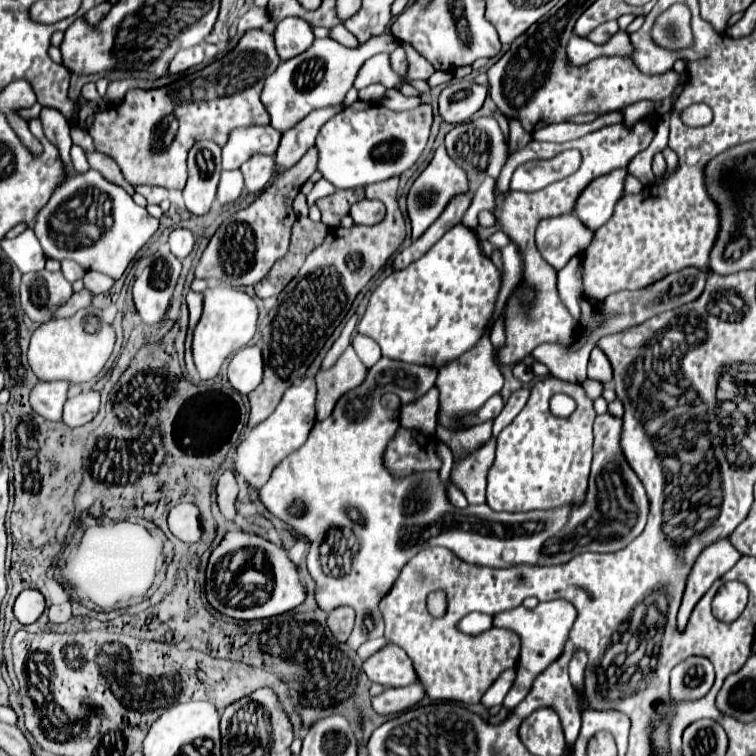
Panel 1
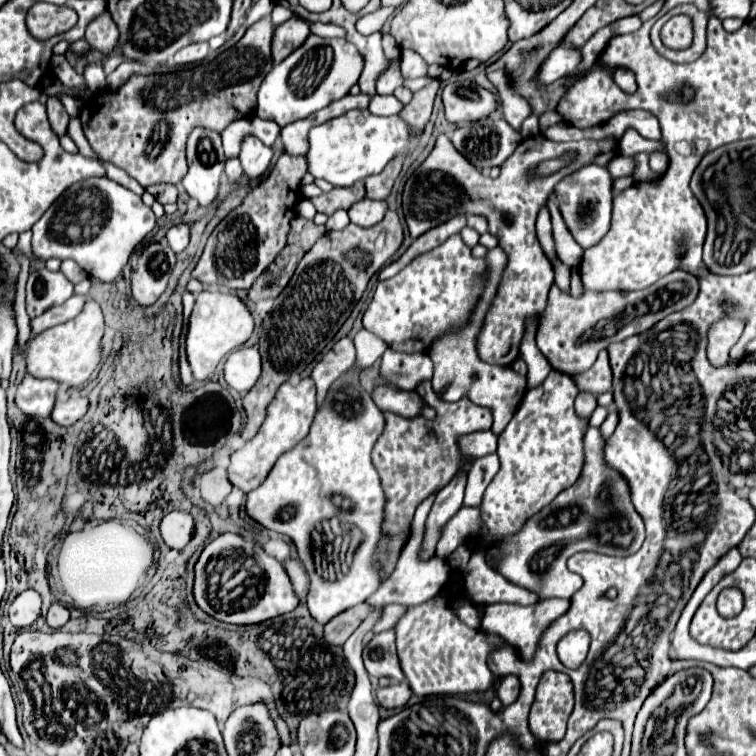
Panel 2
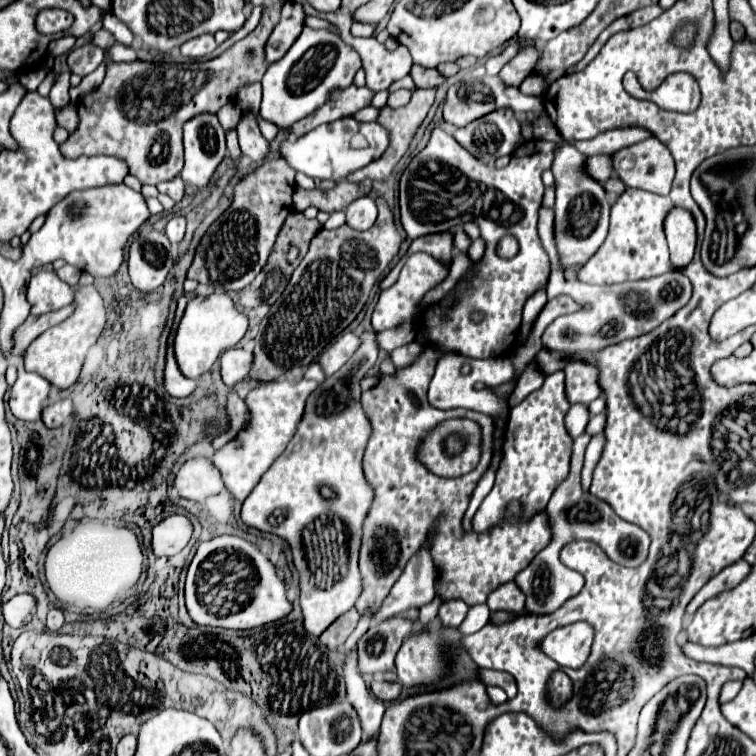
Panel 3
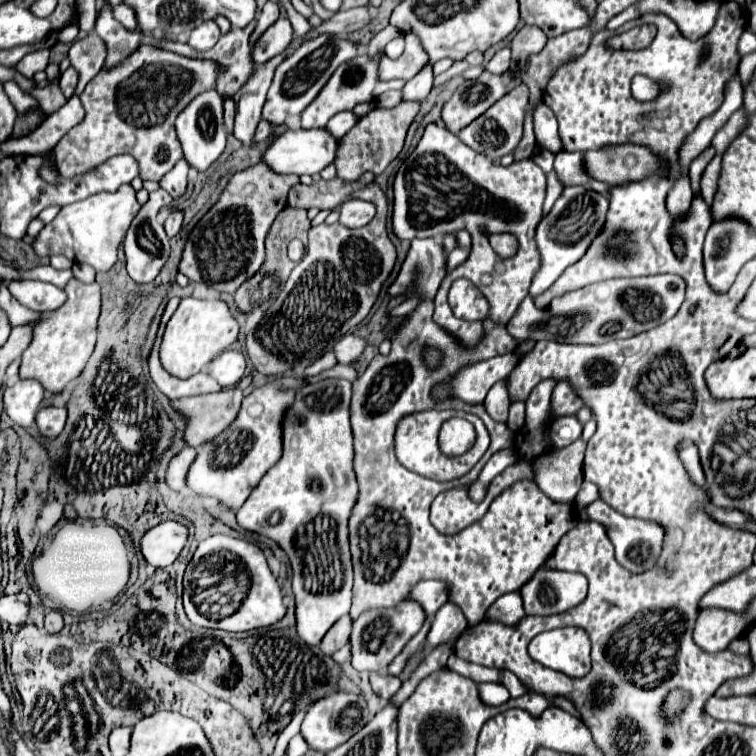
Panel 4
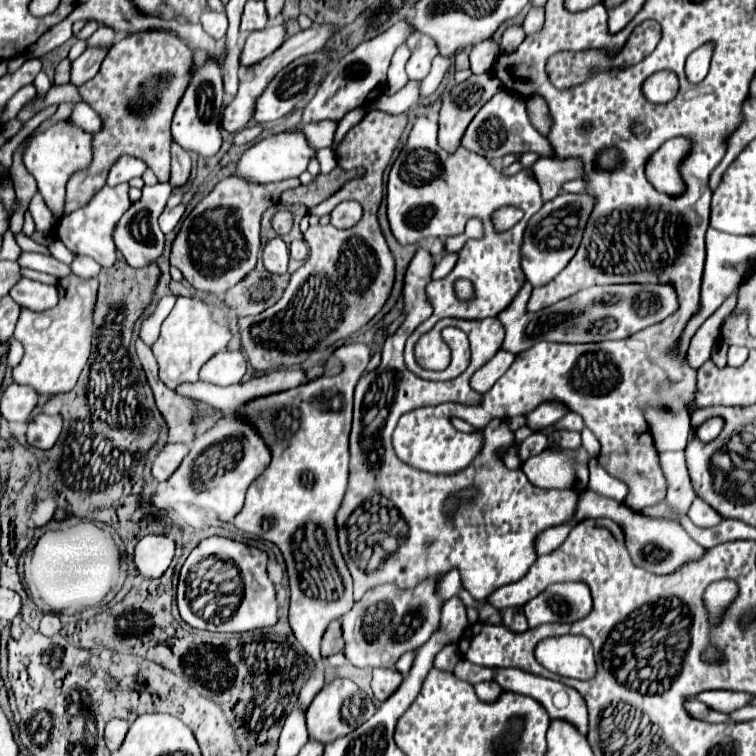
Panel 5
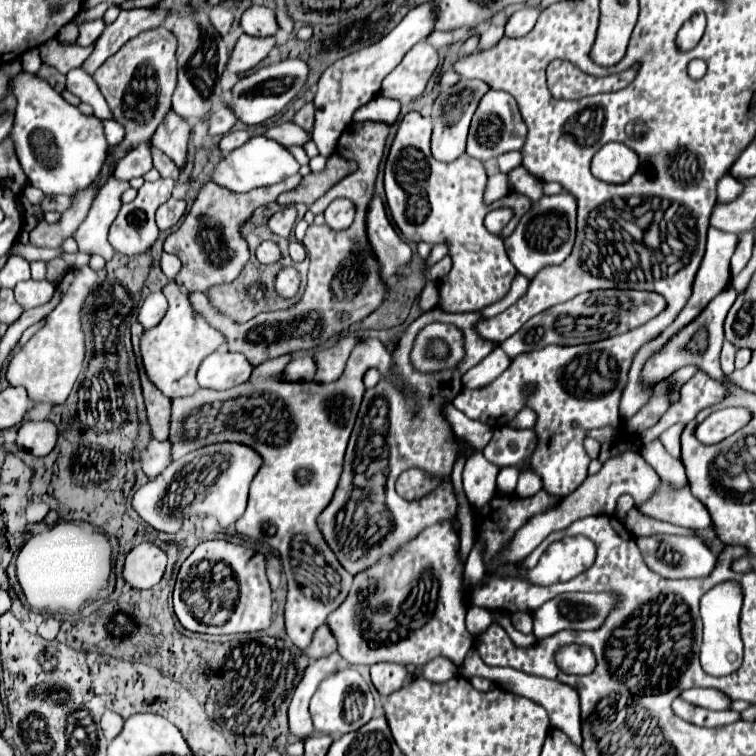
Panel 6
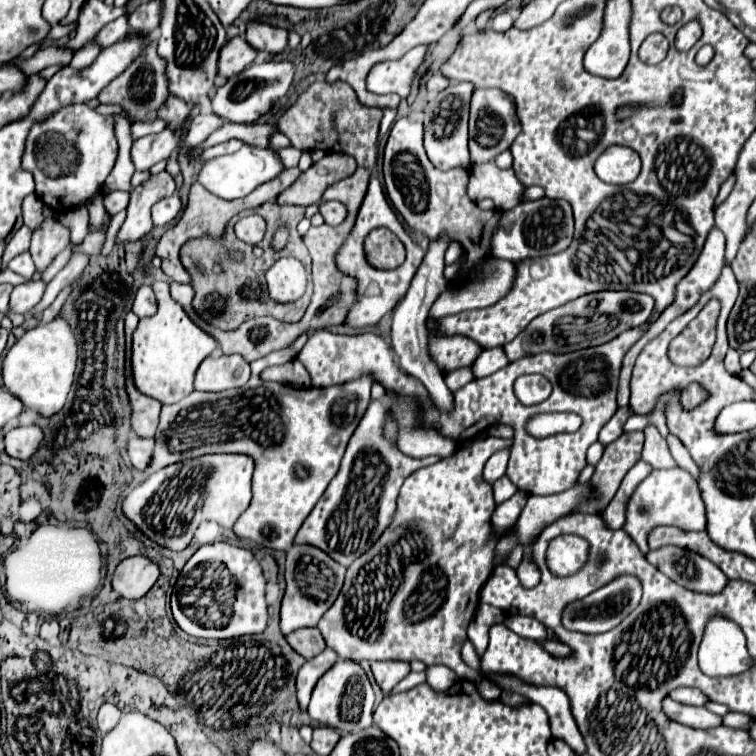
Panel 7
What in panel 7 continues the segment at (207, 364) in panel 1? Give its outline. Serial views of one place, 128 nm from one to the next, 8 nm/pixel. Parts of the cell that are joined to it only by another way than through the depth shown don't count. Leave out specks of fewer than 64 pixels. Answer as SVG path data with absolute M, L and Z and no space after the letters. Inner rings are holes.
M170 282L152 284L158 298L158 312L152 318L142 318L132 340L132 372L140 392L174 404L194 390L194 374L200 362L218 348L218 342L196 326L184 308L170 296Z

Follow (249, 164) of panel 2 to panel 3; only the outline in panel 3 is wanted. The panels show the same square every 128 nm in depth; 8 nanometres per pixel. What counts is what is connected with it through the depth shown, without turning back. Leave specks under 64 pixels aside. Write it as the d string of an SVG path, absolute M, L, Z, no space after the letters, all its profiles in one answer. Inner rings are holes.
M252 114L242 116L238 124L238 140L240 140L242 154L256 164L260 164L270 152L268 140L264 140L264 136L258 130L258 116L252 116Z

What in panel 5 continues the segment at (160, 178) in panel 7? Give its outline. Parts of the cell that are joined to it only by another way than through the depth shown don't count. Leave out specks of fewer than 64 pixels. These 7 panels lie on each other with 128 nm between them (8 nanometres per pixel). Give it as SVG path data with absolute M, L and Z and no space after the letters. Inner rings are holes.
M158 182L156 186L144 186L142 188L142 198L138 202L134 202L128 208L128 212L124 212L124 216L120 218L120 224L116 226L116 232L114 232L114 244L132 268L144 268L144 266L156 262L162 256L162 252L164 252L164 234L158 226L158 216L162 214L170 194L172 194L170 184L160 184Z

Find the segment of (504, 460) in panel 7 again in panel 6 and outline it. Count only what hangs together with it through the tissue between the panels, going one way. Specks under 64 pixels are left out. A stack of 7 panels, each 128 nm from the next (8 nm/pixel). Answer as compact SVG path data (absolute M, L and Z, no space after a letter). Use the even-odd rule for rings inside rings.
M476 452L472 458L468 458L466 466L464 466L464 490L468 500L480 508L482 504L486 504L494 492L494 484L496 484L496 476L498 476L500 468L490 464L482 452Z

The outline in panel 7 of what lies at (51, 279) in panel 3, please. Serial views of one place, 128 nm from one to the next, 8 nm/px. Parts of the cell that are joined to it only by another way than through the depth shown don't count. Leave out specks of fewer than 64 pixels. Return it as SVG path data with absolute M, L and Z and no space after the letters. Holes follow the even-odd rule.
M30 280L30 282L14 286L12 296L10 296L12 312L26 314L32 306L36 306L42 300L44 290L46 290L46 282L42 280Z

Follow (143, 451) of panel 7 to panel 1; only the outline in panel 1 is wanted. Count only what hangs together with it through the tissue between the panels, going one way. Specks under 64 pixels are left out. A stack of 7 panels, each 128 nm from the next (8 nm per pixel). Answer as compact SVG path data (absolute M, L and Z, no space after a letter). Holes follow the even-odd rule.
M226 470L220 480L218 480L218 486L216 486L216 492L218 492L218 508L220 512L228 518L228 520L234 520L236 518L236 498L238 498L238 482L236 482L236 476Z

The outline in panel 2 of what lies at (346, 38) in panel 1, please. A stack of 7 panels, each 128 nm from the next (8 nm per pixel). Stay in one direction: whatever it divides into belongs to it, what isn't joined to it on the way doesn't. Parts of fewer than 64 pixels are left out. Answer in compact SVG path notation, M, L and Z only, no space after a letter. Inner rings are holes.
M314 22L314 24L310 24L310 30L312 30L312 34L326 36L326 38L344 38L346 36L346 30L342 26L334 26L334 24Z

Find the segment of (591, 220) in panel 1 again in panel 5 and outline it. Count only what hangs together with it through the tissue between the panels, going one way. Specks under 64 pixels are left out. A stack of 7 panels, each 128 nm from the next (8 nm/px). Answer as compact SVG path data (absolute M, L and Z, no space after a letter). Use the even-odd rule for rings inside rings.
M530 96L526 100L526 108L528 108L528 118L532 122L532 126L546 136L552 130L552 122L550 122L550 112L546 106L546 100L542 96ZM562 192L554 200L546 202L542 206L542 210L536 212L532 222L528 222L526 238L524 238L522 268L524 268L526 280L534 288L544 286L552 278L556 278L562 272L562 268L574 258L574 254L582 242L582 234L584 234L584 228L588 224L588 218L594 210L594 204L596 204L596 198L588 192L584 192L584 194Z

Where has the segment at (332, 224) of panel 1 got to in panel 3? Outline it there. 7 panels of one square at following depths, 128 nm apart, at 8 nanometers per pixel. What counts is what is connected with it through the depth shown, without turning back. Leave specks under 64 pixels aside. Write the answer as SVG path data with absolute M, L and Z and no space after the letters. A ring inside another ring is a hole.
M350 180L338 182L332 190L322 192L322 190L302 190L296 188L294 192L294 208L304 210L308 206L316 206L322 212L336 212L336 210L346 210L350 202L360 198L364 194L364 184L360 190L360 184L354 184Z

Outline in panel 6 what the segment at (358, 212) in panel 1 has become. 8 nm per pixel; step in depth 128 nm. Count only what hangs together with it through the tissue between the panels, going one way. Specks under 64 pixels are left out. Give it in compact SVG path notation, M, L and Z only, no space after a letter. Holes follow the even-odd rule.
M336 198L324 212L326 224L334 230L344 230L352 224L356 214L356 206L348 198Z

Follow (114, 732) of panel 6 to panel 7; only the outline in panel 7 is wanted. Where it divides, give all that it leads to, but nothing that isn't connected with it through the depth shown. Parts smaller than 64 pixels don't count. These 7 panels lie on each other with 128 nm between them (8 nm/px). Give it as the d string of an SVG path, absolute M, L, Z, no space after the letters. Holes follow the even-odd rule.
M104 704L104 706L100 708L100 712L98 712L98 726L100 726L100 732L102 732L102 734L110 732L110 730L118 724L120 716L122 716L122 712L120 712L114 704Z

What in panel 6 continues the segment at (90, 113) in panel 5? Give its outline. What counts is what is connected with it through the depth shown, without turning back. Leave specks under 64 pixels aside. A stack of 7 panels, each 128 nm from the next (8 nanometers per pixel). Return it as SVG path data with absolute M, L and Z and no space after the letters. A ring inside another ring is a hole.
M100 120L100 122L102 122L102 126L104 126L106 142L108 142L110 146L118 144L118 142L120 142L120 138L124 136L124 128L120 128L114 120Z

